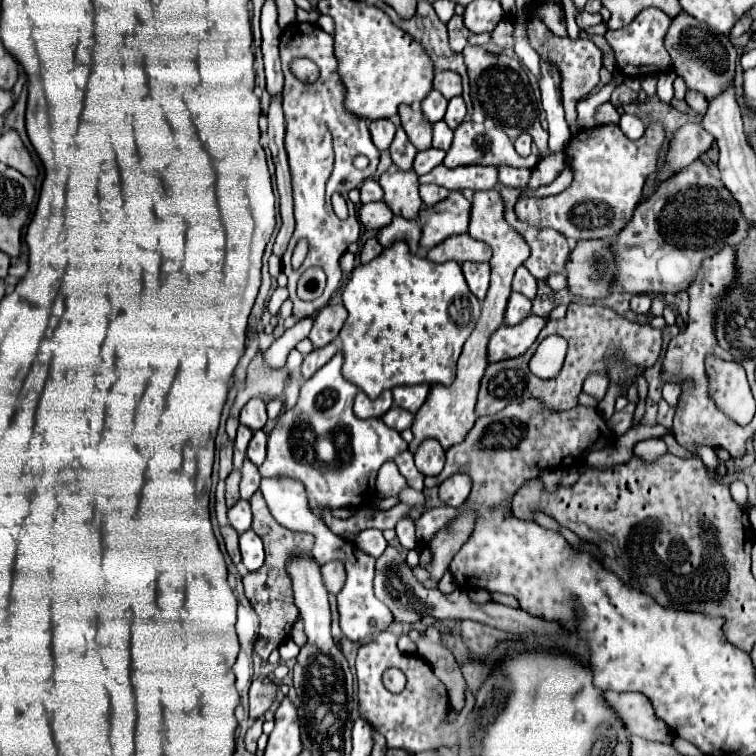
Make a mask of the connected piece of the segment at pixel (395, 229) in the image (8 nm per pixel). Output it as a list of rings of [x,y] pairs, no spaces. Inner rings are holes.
[[[393,217],[391,225],[383,227],[377,235],[383,247],[391,247],[395,241],[401,241],[401,239],[407,241],[411,253],[419,251],[419,237],[421,237],[419,223],[415,219],[403,219],[403,217]]]

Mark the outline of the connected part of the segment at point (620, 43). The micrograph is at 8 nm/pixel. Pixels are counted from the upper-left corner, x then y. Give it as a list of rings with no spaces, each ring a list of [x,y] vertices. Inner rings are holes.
[[[647,7],[643,9],[627,27],[621,27],[617,31],[607,29],[607,43],[611,45],[611,49],[615,51],[615,61],[617,61],[617,69],[627,75],[627,77],[643,77],[643,75],[651,75],[651,73],[661,73],[667,71],[671,67],[671,57],[665,49],[664,38],[671,25],[671,17],[665,15],[661,9],[655,7]]]

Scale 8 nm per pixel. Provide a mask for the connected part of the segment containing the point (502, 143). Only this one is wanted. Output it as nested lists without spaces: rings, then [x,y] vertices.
[[[463,121],[455,129],[453,145],[445,155],[445,167],[461,165],[511,165],[523,159],[517,155],[513,141],[501,129],[487,129],[483,123]]]

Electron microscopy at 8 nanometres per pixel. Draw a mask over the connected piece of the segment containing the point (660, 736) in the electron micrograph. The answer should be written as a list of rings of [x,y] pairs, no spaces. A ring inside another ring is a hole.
[[[603,691],[603,699],[607,699],[607,705],[615,709],[623,725],[627,725],[631,735],[639,735],[651,741],[671,743],[673,735],[667,729],[667,725],[653,713],[651,701],[641,693],[615,693],[615,691]]]

